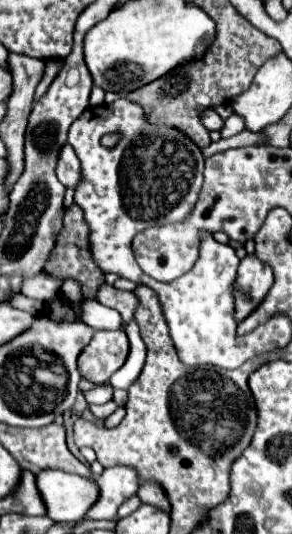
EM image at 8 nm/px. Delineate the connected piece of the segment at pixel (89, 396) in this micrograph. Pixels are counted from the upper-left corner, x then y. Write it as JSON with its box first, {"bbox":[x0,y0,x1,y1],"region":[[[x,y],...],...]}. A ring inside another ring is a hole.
{"bbox":[85,383,113,405],"region":[[[109,383],[95,385],[91,391],[85,391],[85,399],[89,405],[93,403],[107,403],[113,399],[113,387]]]}

